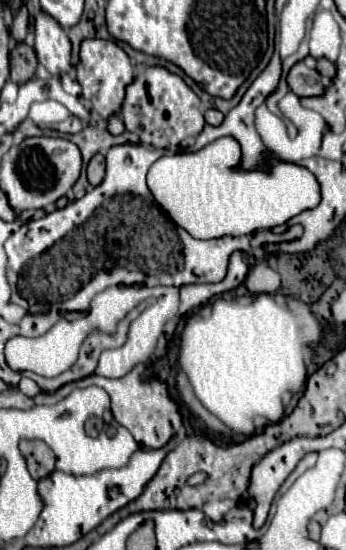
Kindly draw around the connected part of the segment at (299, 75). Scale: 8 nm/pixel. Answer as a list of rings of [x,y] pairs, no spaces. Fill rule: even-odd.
[[[298,62],[290,70],[290,74],[288,74],[288,86],[300,98],[320,96],[326,90],[324,84],[322,84],[322,80],[320,80],[320,74],[316,70],[308,68],[304,62]]]

